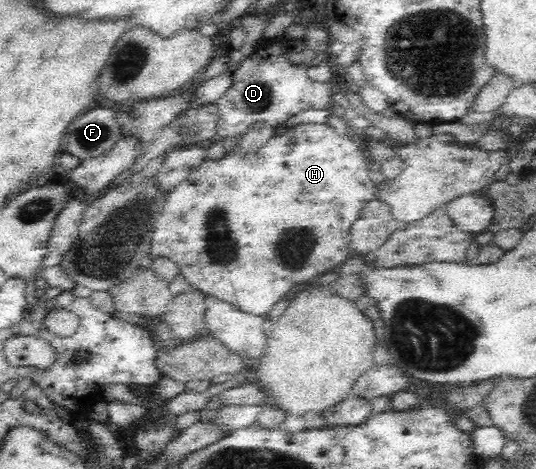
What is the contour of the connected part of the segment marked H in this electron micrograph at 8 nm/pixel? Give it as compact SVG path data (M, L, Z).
M327 123L327 124L298 124L298 126L293 126L293 127L292 127L292 128L289 128L289 129L287 129L287 128L284 128L284 129L281 129L281 130L278 130L278 131L277 131L277 133L276 133L276 134L275 134L275 135L274 135L274 136L273 136L273 137L272 137L272 138L271 138L271 139L270 139L270 140L269 140L269 141L268 141L268 142L267 142L267 143L266 143L266 144L265 144L265 145L264 145L264 146L262 146L262 147L261 147L261 148L258 148L258 150L256 150L256 152L241 152L241 151L240 151L240 148L238 148L238 143L237 143L237 148L236 148L236 149L235 149L235 150L232 150L232 152L227 152L227 153L226 153L226 154L224 154L224 156L222 156L222 158L220 158L220 160L207 160L207 161L204 161L204 162L202 162L202 164L200 164L200 166L197 166L197 167L196 167L196 168L195 168L195 169L192 169L192 170L191 170L191 172L190 172L190 173L189 173L189 175L188 175L188 178L187 178L187 179L186 179L186 180L183 180L183 181L182 181L182 182L179 182L179 183L178 183L178 184L177 184L177 185L176 185L176 186L175 186L175 187L174 187L174 188L173 188L173 190L172 190L172 191L170 191L170 194L168 194L168 200L166 200L166 204L164 204L164 210L163 210L163 213L162 213L162 214L160 214L160 216L158 216L158 220L156 220L156 222L155 222L155 228L154 228L154 234L152 234L152 246L151 246L151 250L150 250L150 254L148 254L148 257L147 257L147 259L146 259L146 261L145 261L145 262L144 262L144 265L149 265L149 264L150 264L150 262L151 262L151 258L152 258L152 257L155 257L155 256L164 256L164 257L166 257L166 258L169 258L169 259L170 259L170 260L173 260L173 261L174 261L174 262L176 262L176 264L177 264L177 265L178 265L178 268L179 268L179 269L180 269L180 273L181 273L181 274L182 274L182 275L184 275L184 277L185 277L185 278L186 278L186 281L187 281L187 282L188 282L188 283L190 283L190 284L191 284L191 287L192 287L192 288L196 288L196 289L198 289L198 290L199 290L199 291L202 291L202 292L203 292L203 293L206 293L206 294L207 294L207 295L209 295L209 296L211 296L211 297L212 297L212 298L213 298L213 299L216 299L216 300L220 300L220 302L225 302L225 303L228 303L228 304L233 304L233 305L234 305L234 306L235 306L235 307L236 307L236 308L239 308L239 309L240 309L240 310L241 310L241 311L244 311L244 312L249 312L249 313L250 313L250 314L253 314L253 315L256 315L256 316L265 316L265 317L266 317L266 314L267 314L267 313L268 313L268 312L269 312L269 311L270 311L270 310L271 310L271 308L272 308L272 306L274 306L274 304L276 304L276 302L278 302L278 301L279 301L279 300L282 300L282 299L283 299L283 298L285 298L285 296L286 296L286 293L287 293L287 292L290 292L290 290L292 290L292 288L294 288L294 286L296 286L296 285L297 285L297 284L300 284L300 283L303 283L303 282L305 282L305 281L306 281L306 282L312 282L312 280L314 280L314 278L315 278L315 277L317 277L317 276L319 276L319 275L322 275L322 274L323 274L323 273L328 273L328 272L330 272L330 271L333 271L333 270L334 270L334 269L336 269L336 268L339 268L339 267L340 267L340 266L341 266L341 265L342 265L342 264L343 264L343 263L344 263L344 262L347 262L347 260L348 260L348 258L350 258L350 256L352 256L352 255L351 255L351 250L350 250L350 248L349 248L349 240L350 240L350 238L349 238L349 234L350 234L350 232L348 232L348 230L350 230L350 228L351 228L351 226L352 226L352 223L353 223L353 222L354 222L354 221L355 221L355 220L356 220L356 219L357 219L357 218L358 218L358 217L359 217L359 212L360 212L360 209L361 209L361 208L362 208L362 207L363 207L363 206L364 206L364 205L365 205L365 204L366 204L366 203L367 203L367 202L370 202L370 200L372 200L372 199L373 199L373 198L376 198L376 184L375 184L375 183L374 183L374 182L373 182L373 181L372 181L372 180L371 180L371 179L370 179L370 169L368 169L368 166L369 166L369 165L370 165L370 162L371 162L371 160L370 160L370 159L369 159L369 157L368 157L368 155L367 155L367 153L366 153L366 150L365 150L365 148L364 148L364 146L363 146L363 145L361 145L361 144L360 144L360 143L359 143L359 142L357 142L357 141L354 141L354 140L353 140L353 139L354 139L354 137L353 137L353 134L351 134L351 133L347 133L347 134L345 134L345 135L338 135L338 134L336 134L336 132L334 132L334 130L332 130L332 127L330 127L330 126L329 126L329 123Z

